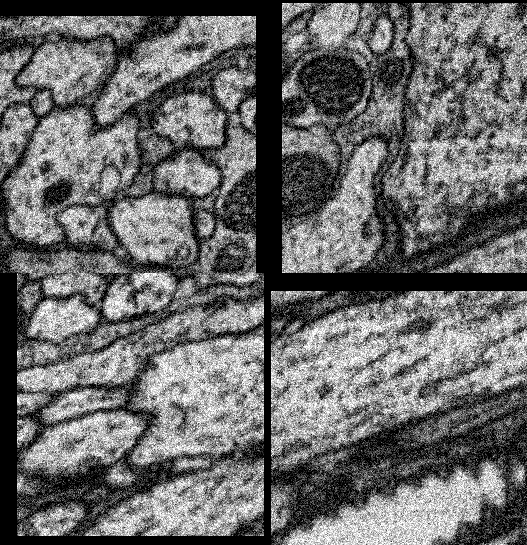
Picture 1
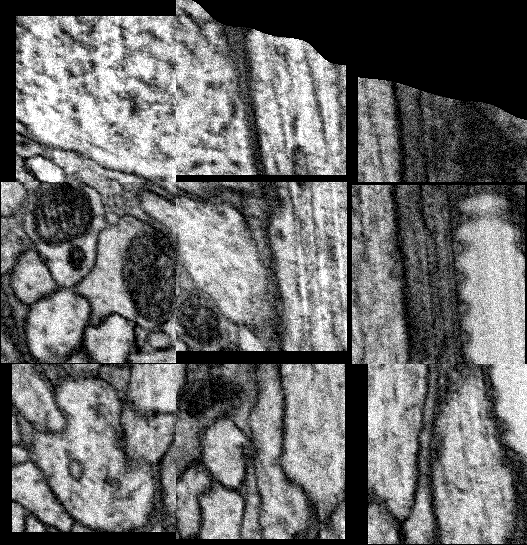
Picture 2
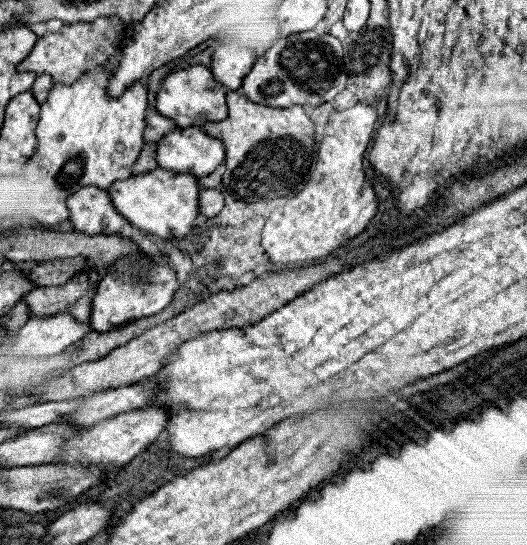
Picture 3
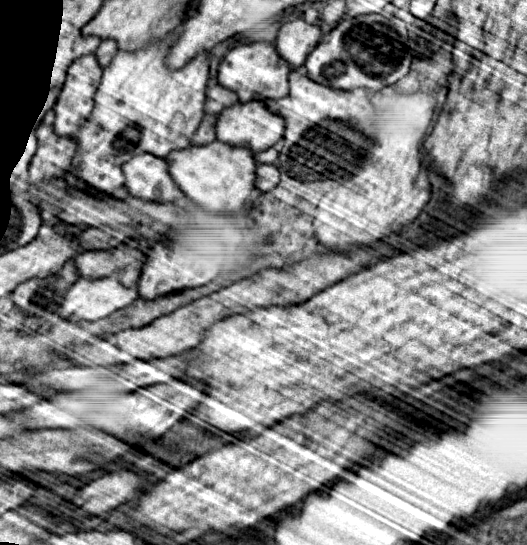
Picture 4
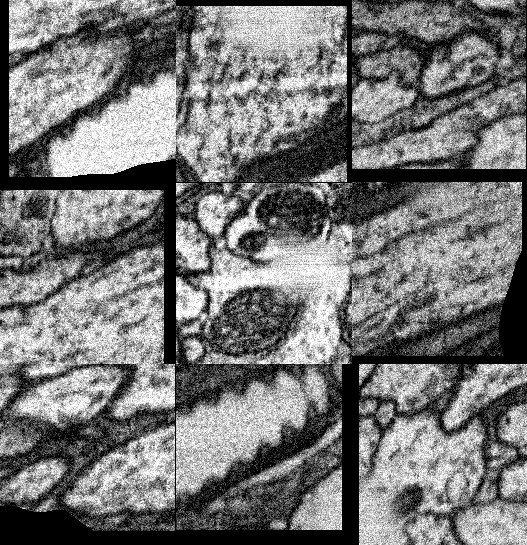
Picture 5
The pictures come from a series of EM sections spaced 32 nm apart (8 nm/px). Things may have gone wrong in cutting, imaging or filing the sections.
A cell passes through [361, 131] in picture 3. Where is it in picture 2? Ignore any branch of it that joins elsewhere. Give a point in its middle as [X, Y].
[218, 247]

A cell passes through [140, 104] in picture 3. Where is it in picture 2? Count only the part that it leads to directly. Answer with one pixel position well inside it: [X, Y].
[96, 440]

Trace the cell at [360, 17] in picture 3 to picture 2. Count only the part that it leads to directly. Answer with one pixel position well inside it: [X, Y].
[47, 172]

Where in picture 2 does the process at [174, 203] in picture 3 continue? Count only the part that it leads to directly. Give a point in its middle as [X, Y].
[166, 375]

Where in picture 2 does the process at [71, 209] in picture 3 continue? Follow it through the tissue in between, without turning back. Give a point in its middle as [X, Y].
[149, 437]

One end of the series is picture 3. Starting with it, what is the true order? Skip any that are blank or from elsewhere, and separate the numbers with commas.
3, 4, 5, 1, 2

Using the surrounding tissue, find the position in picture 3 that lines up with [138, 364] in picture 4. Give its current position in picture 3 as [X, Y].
[96, 397]

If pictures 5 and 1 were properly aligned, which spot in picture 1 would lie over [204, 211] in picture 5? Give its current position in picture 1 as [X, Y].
[220, 86]

